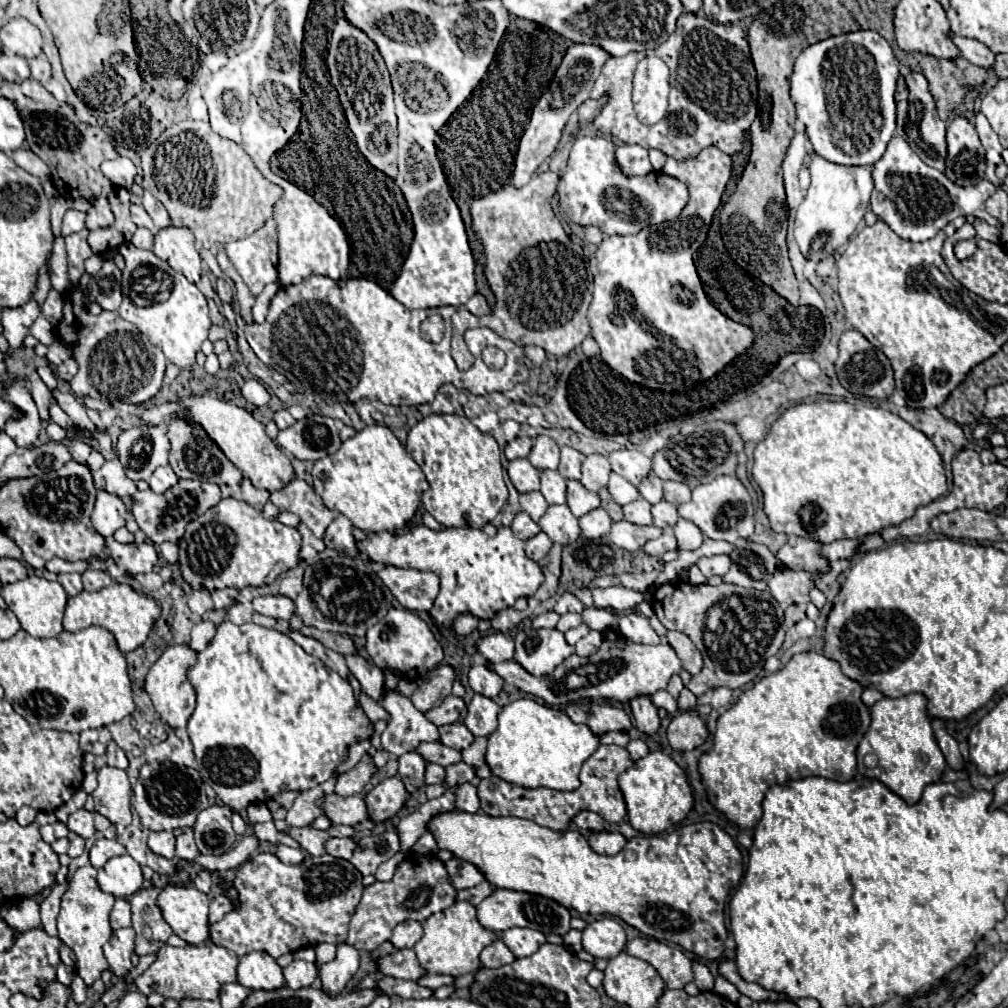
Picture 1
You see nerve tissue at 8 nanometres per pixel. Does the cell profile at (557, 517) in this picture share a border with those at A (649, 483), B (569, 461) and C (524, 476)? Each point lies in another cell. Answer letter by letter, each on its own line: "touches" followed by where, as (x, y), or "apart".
A: apart
B: apart
C: apart

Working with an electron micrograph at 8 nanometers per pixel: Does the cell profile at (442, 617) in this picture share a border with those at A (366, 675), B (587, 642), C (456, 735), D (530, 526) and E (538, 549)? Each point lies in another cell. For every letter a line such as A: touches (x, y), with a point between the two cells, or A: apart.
A: apart
B: apart
C: apart
D: touches (515, 535)
E: touches (526, 555)

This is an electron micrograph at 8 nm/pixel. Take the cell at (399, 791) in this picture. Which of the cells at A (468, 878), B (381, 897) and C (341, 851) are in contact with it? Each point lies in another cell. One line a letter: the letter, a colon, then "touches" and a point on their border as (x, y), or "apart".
A: apart
B: apart
C: apart

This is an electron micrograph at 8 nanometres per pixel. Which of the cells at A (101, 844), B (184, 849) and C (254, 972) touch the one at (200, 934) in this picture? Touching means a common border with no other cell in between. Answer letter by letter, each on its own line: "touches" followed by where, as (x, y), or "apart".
A: apart
B: apart
C: apart

